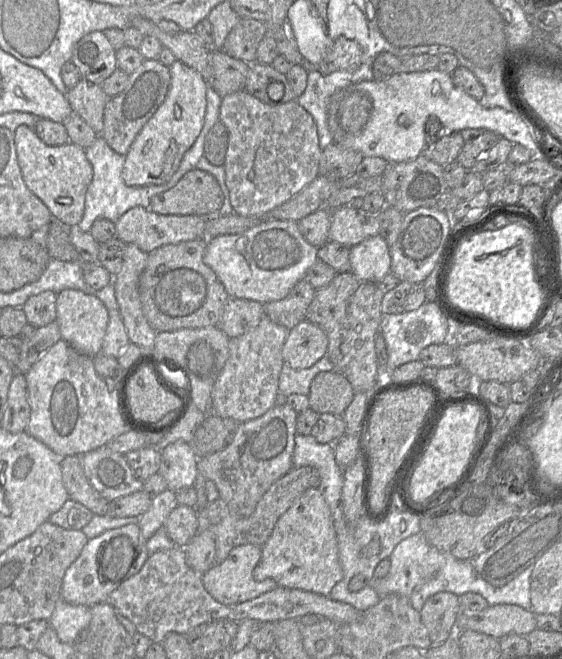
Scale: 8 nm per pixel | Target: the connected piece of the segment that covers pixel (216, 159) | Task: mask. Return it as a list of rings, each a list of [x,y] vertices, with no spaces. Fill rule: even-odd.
[[[239,90],[222,97],[219,118],[206,135],[204,156],[212,165],[224,166],[233,213],[266,216],[318,176],[321,148],[316,124],[296,100],[271,106]]]

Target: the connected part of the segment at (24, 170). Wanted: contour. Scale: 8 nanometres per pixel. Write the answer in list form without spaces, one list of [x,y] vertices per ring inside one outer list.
[[[26,125],[16,128],[14,141],[18,164],[28,189],[47,206],[54,219],[68,226],[78,225],[84,215],[86,191],[93,178],[93,168],[86,156],[85,149],[70,141],[63,145],[49,146],[38,137],[34,128]]]

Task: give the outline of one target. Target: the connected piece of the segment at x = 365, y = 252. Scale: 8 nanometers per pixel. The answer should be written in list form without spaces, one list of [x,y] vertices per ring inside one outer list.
[[[379,234],[349,249],[350,271],[360,282],[379,283],[390,272],[389,246]]]

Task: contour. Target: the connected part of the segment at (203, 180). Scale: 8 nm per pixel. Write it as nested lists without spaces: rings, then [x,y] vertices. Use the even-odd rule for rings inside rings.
[[[195,168],[183,175],[171,189],[154,195],[150,209],[159,214],[213,217],[223,202],[223,192],[216,178]]]

